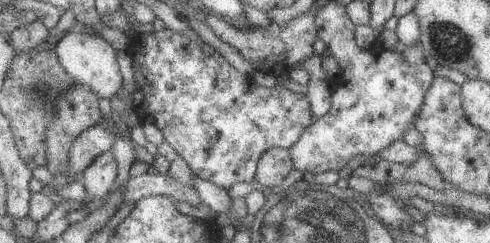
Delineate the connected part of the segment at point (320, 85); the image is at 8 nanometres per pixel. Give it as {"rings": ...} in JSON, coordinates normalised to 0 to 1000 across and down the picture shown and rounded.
{"rings":[[[651,210],[641,235],[618,251],[618,276],[627,276],[635,292],[633,333],[627,342],[633,358],[627,391],[633,403],[639,465],[651,486],[669,473],[680,428],[680,350],[676,350],[676,333],[669,333],[655,251],[659,243],[651,226]]]}

